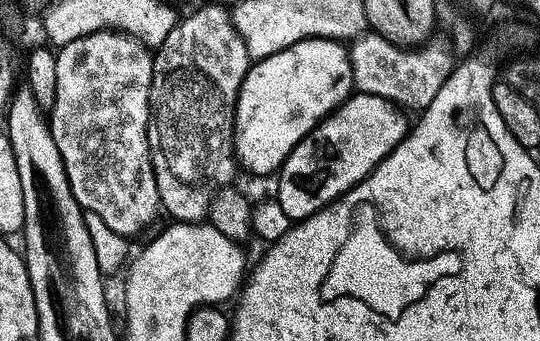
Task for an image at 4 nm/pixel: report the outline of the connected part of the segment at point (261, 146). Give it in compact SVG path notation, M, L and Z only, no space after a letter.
M313 39L303 41L294 47L290 47L286 51L276 53L273 57L266 57L257 60L252 68L248 70L246 79L242 83L242 91L238 99L238 107L236 108L236 160L241 170L249 169L256 177L268 177L279 174L284 168L286 159L294 151L294 147L298 147L298 143L302 143L302 139L306 139L313 133L315 129L322 124L331 113L341 109L347 103L349 97L353 96L354 86L352 83L352 54L347 48L344 49L338 42L333 39Z

